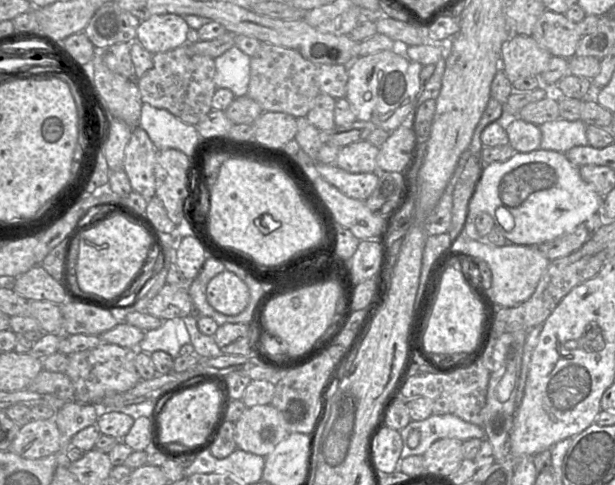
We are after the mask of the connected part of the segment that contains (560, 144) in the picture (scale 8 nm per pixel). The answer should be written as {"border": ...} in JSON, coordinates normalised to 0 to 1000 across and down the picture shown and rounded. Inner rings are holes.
{"border":[[[906,245],[876,260],[881,274],[878,307],[920,315],[937,301],[956,301],[953,256],[943,245]]]}

